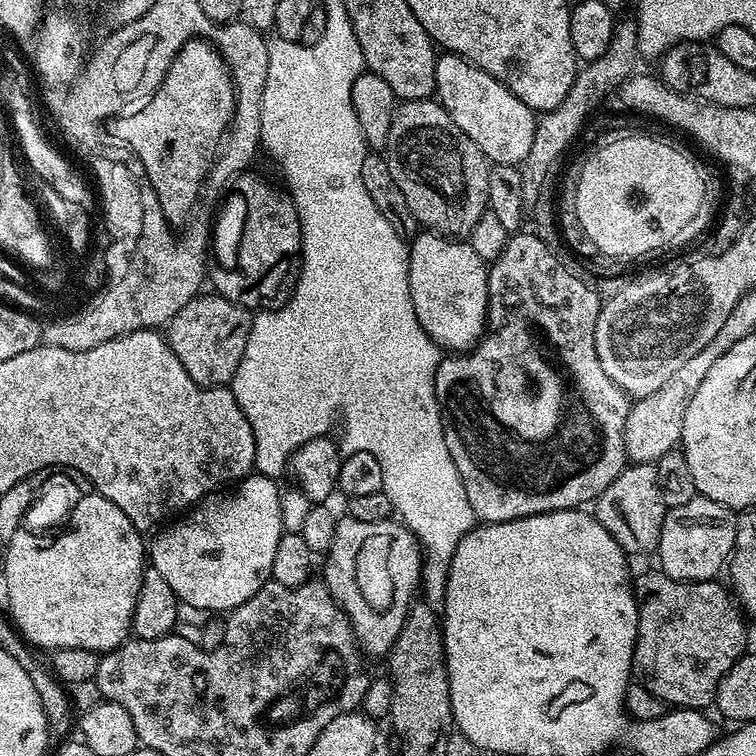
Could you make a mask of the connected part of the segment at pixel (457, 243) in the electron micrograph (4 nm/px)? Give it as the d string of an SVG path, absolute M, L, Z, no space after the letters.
M431 230L421 231L421 236L416 241L408 244L408 281L410 282L410 298L414 302L414 314L418 314L418 322L422 326L422 330L426 330L426 334L436 343L437 348L448 354L459 354L467 352L469 348L480 341L481 336L486 331L488 322L488 270L489 265L482 258L478 258L478 254L474 254L471 243L461 242L459 239L439 235Z

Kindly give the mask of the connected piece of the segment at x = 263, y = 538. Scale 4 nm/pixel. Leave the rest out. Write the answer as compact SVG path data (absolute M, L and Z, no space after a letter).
M249 474L231 490L205 496L187 515L180 518L185 520L177 519L172 522L177 524L169 523L163 529L165 532L153 544L151 541L150 567L158 570L162 578L166 578L170 590L174 590L181 605L189 604L192 608L201 608L208 612L204 614L227 614L254 598L254 594L258 594L258 590L269 583L274 553L278 551L278 542L285 533L280 505L282 488L276 484L279 483L273 477Z

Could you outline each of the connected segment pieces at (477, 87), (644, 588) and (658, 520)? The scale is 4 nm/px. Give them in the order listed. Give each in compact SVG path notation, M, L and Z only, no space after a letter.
M444 52L436 57L436 91L435 99L450 114L454 126L482 150L482 154L491 161L492 164L515 164L523 165L524 159L530 154L530 146L534 146L534 130L538 119L537 113L518 98L502 82L490 78L481 68L476 68L469 60L464 60L457 56L455 52Z
M659 570L653 572L644 572L640 577L635 577L634 591L638 601L638 634L636 635L636 645L634 646L634 654L632 655L632 671L634 673L635 683L646 686L646 690L650 690L650 694L654 694L654 698L658 698L665 706L671 706L673 709L678 708L695 708L704 710L715 701L716 691L718 690L718 682L722 682L722 678L730 670L730 666L734 666L734 662L738 662L741 656L745 655L748 644L748 628L744 625L746 619L745 613L738 607L731 591L727 587L724 588L715 579L711 580L675 580Z
M629 463L594 502L597 522L606 526L610 538L614 538L622 551L633 557L644 556L647 552L655 553L659 549L665 511L662 490L658 490L655 464Z

